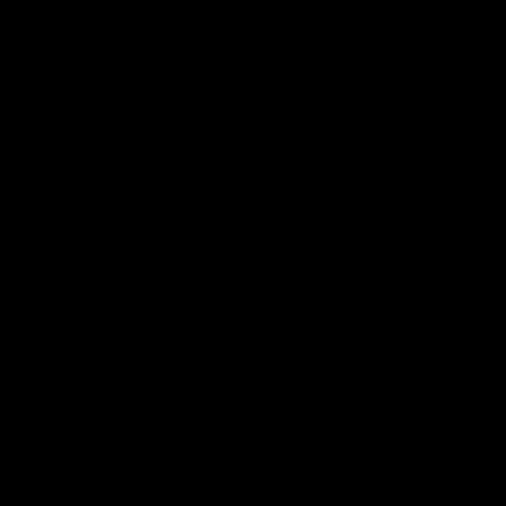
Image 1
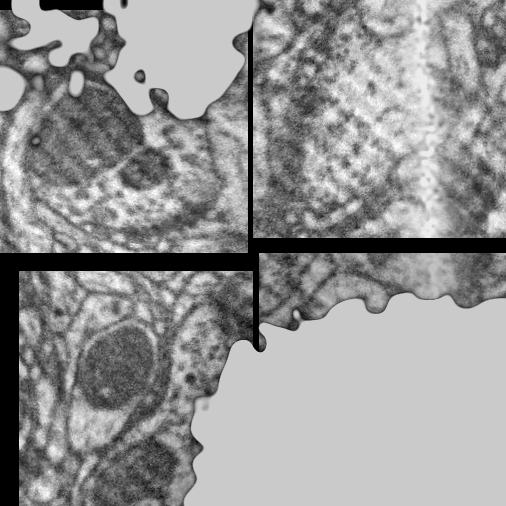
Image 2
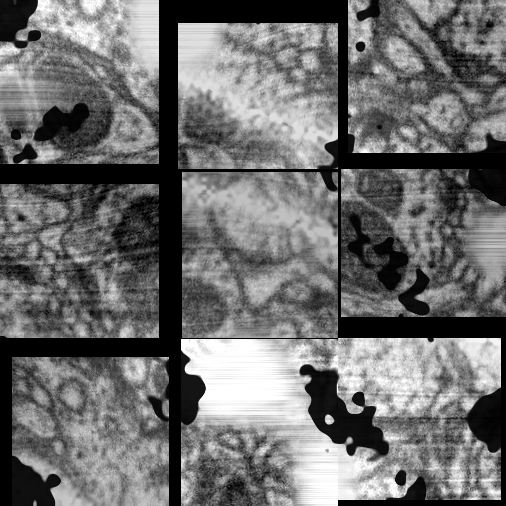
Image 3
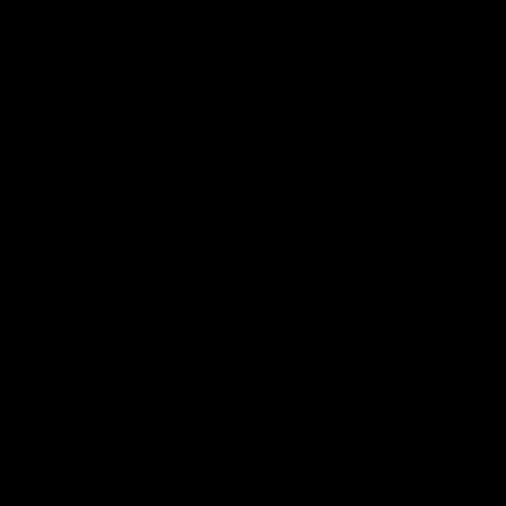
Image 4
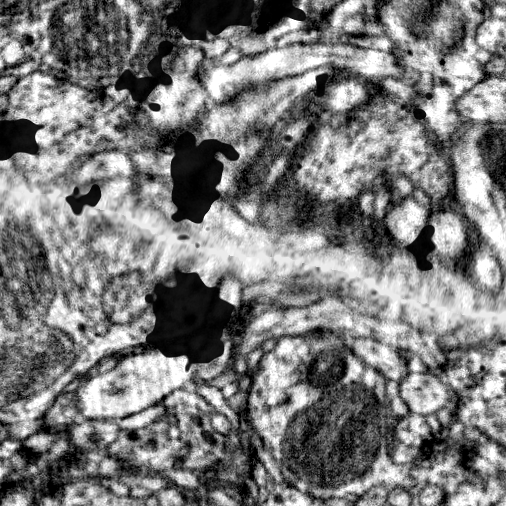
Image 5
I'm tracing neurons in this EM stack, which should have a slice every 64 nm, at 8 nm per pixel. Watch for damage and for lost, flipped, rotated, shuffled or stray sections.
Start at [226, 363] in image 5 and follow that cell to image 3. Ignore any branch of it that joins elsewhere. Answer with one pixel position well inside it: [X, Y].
[491, 280]

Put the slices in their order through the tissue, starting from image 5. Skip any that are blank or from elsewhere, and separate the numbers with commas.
5, 2, 3

